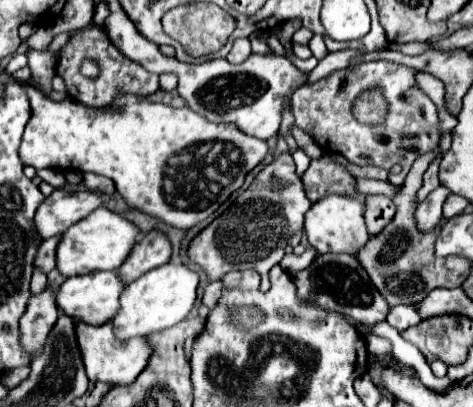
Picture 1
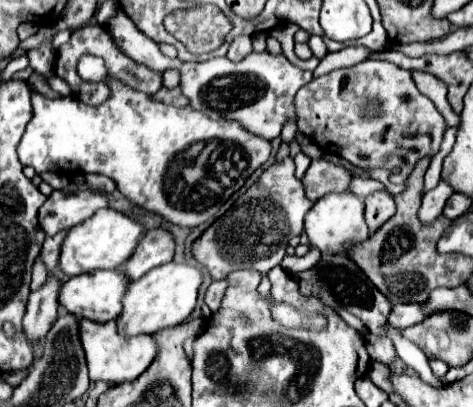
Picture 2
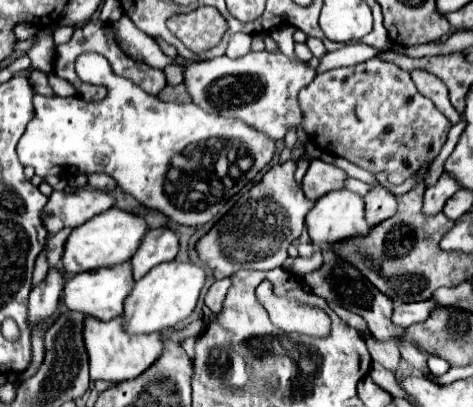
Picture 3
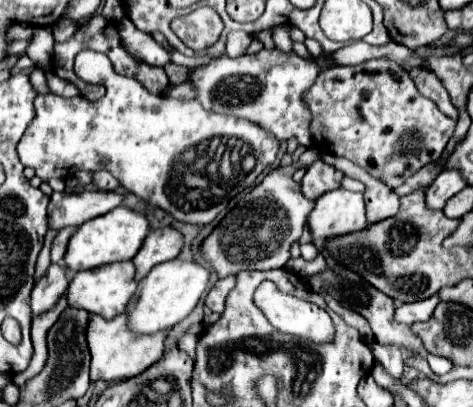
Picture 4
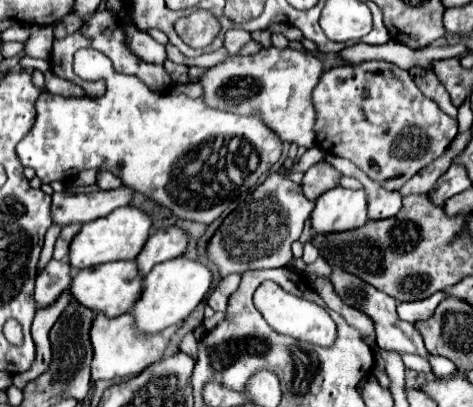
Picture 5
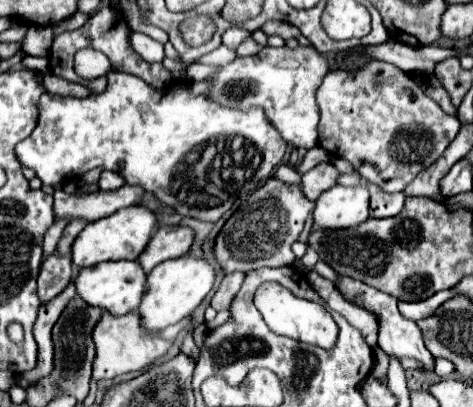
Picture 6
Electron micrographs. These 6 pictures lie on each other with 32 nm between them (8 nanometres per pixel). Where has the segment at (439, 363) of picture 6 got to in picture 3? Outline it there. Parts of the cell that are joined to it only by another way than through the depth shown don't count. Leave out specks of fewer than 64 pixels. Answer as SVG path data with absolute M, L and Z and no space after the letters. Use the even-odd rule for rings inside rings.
M430 356L430 358L428 358L428 366L430 366L430 372L432 372L434 376L442 376L442 374L446 374L448 368L450 368L442 358L436 358L436 356Z

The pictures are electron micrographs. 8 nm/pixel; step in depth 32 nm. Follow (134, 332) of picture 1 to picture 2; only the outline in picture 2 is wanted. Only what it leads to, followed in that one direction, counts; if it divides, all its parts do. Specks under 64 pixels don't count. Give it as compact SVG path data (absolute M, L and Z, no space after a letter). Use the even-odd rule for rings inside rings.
M168 262L168 264L156 266L154 270L146 272L140 280L134 280L128 286L128 292L124 294L122 312L116 318L120 334L122 336L156 334L158 330L172 328L184 322L196 306L200 284L202 284L202 274L198 268L190 264Z

